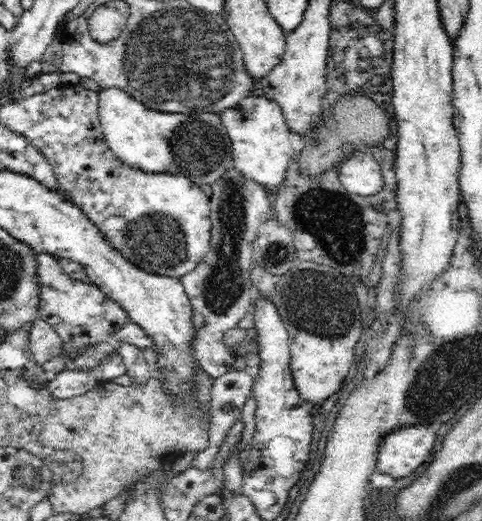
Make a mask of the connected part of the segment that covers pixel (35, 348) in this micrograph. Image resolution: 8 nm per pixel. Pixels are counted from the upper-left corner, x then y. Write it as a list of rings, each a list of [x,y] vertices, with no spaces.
[[[34,319],[28,326],[30,351],[38,365],[44,365],[63,351],[60,335],[45,320]]]

